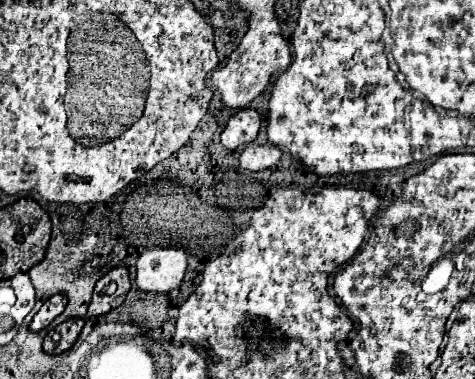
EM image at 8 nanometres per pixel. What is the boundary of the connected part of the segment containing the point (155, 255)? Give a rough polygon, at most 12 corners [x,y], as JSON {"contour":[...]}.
{"contour":[[154,248],[136,262],[142,292],[178,288],[186,252]]}

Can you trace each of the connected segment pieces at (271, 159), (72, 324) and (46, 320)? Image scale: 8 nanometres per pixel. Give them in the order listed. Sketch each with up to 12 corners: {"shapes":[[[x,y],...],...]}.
{"shapes":[[[248,144],[240,154],[244,170],[266,170],[278,164],[276,146]],[[70,318],[56,328],[60,352],[74,346],[84,320]],[[54,294],[30,322],[30,332],[46,328],[66,308],[66,296]]]}

